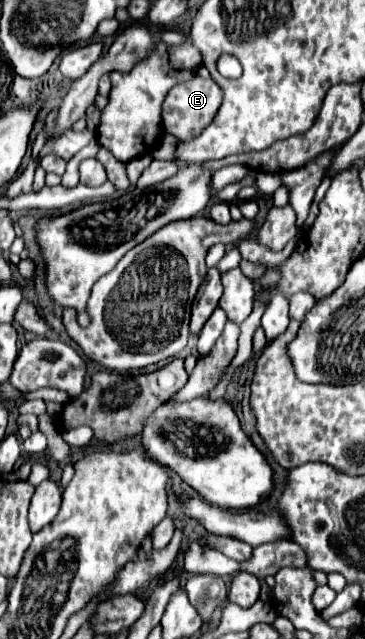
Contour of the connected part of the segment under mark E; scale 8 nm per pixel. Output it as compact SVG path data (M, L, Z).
M194 76L182 84L176 84L162 104L162 126L166 132L174 134L180 140L192 140L194 132L202 132L216 116L222 104L222 88L212 78Z

